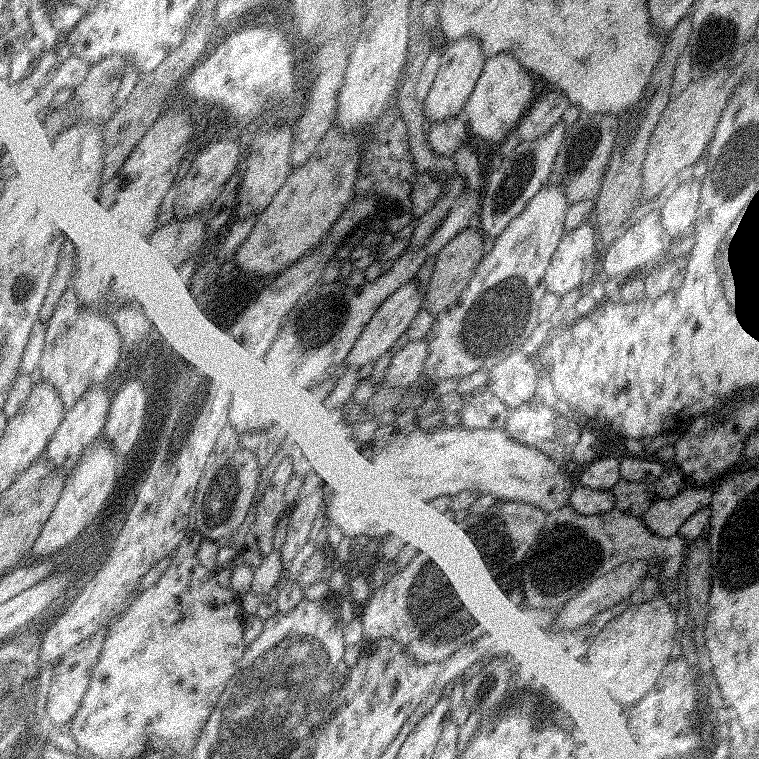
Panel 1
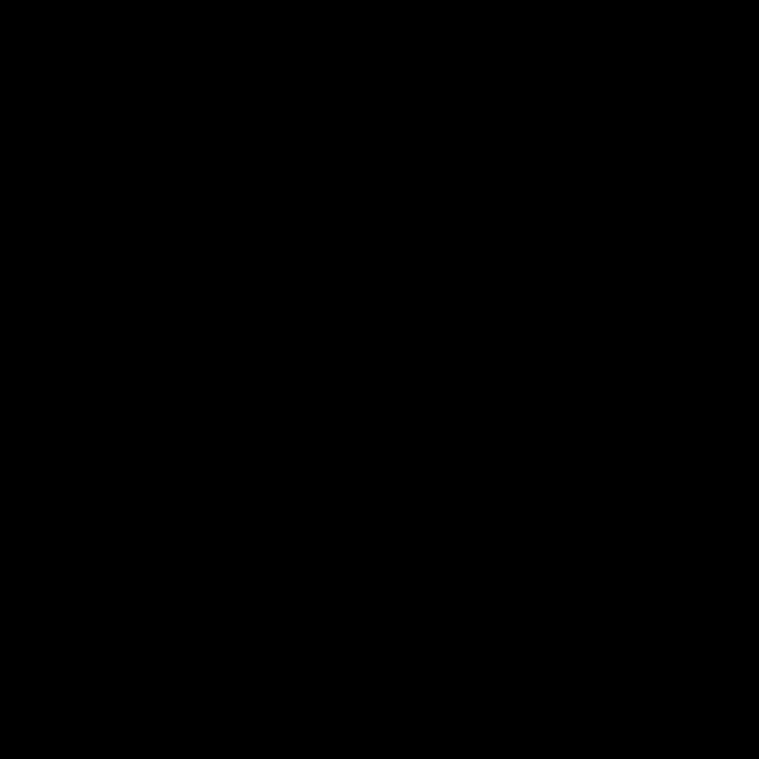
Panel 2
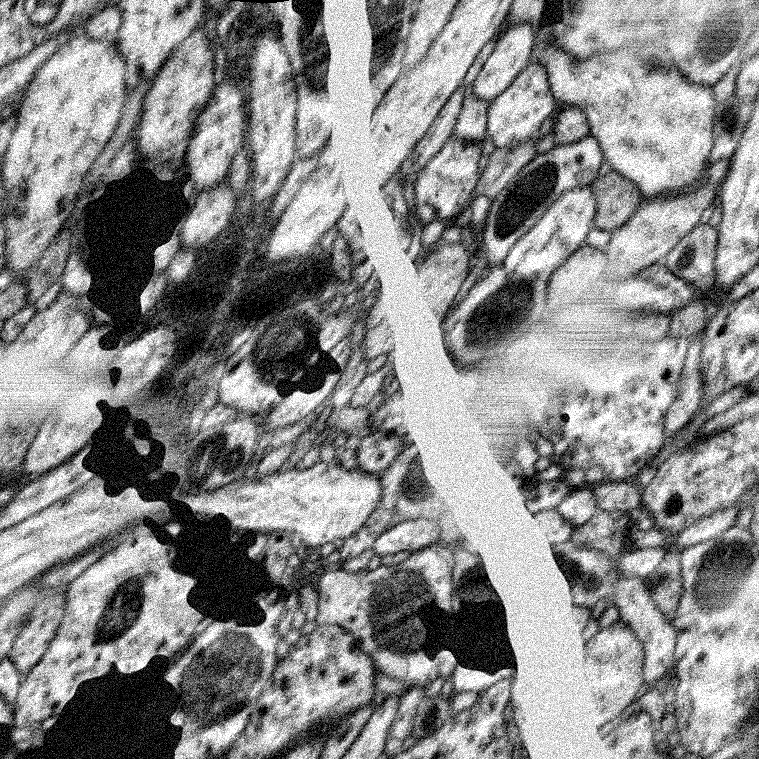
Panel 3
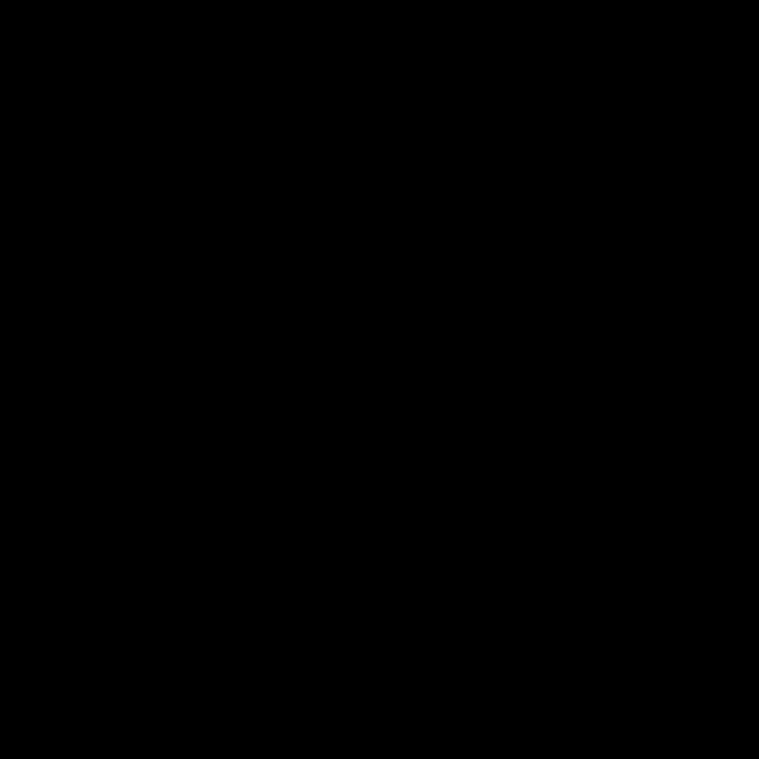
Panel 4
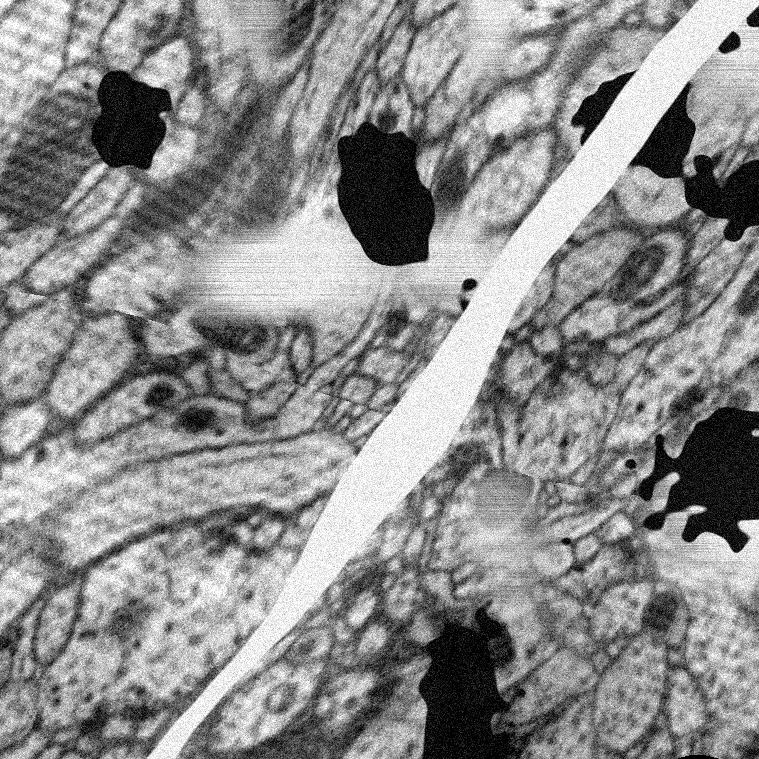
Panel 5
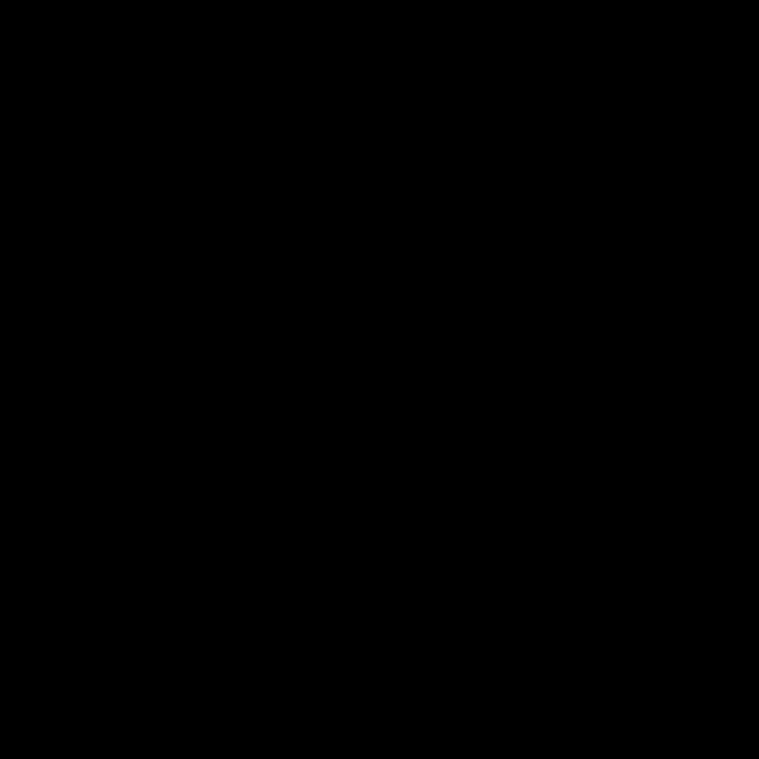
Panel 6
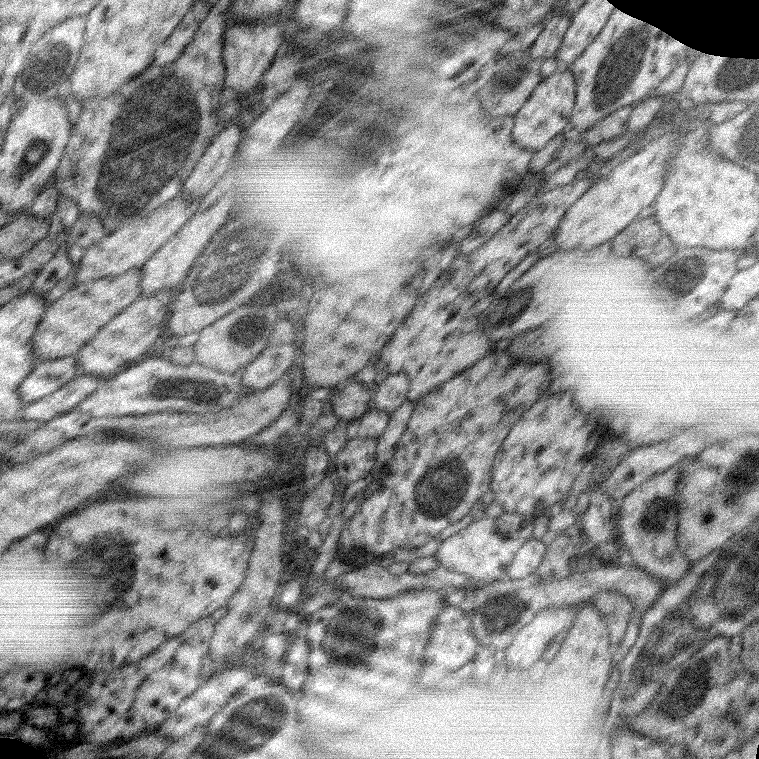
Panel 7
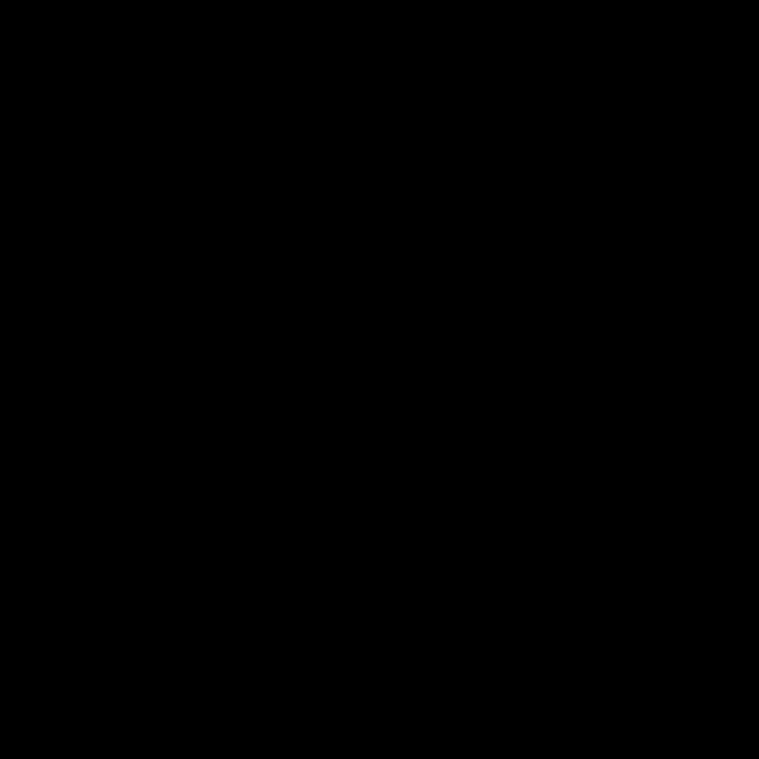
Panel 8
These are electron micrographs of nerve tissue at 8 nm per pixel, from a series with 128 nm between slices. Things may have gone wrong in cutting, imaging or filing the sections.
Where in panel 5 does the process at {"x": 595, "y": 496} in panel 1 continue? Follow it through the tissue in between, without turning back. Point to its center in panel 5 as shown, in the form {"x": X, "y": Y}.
{"x": 552, "y": 562}

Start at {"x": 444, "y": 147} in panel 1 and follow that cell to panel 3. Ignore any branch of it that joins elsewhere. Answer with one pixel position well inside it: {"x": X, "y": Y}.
{"x": 472, "y": 124}

